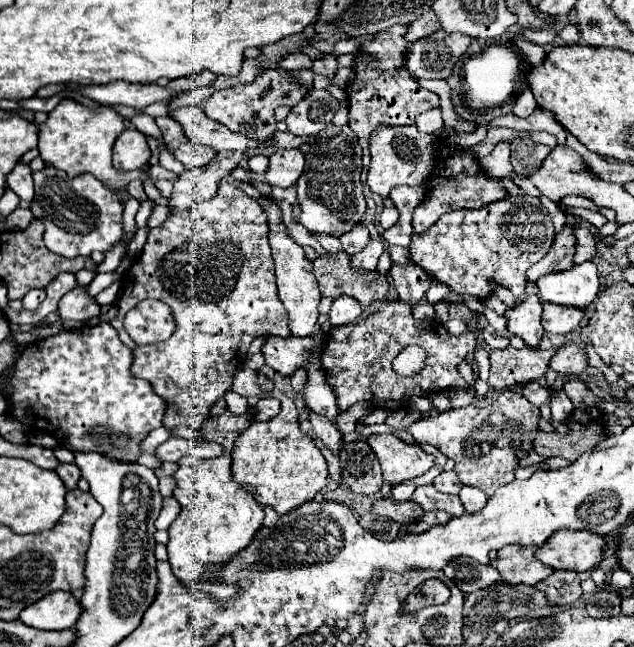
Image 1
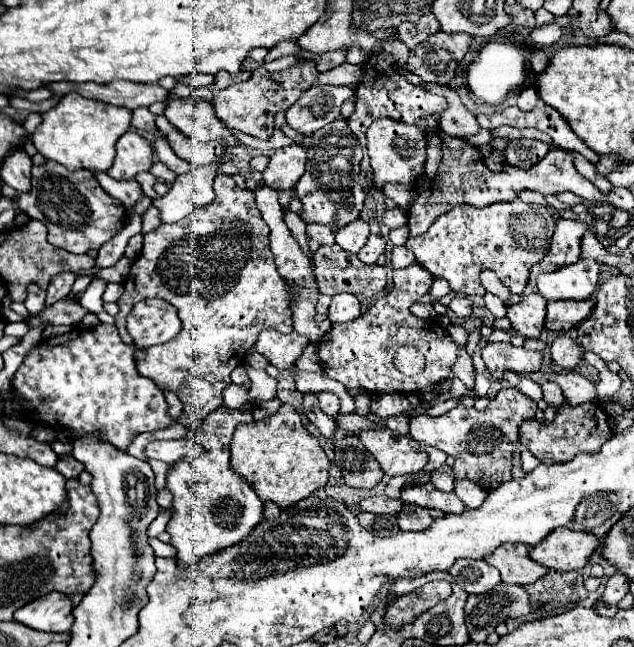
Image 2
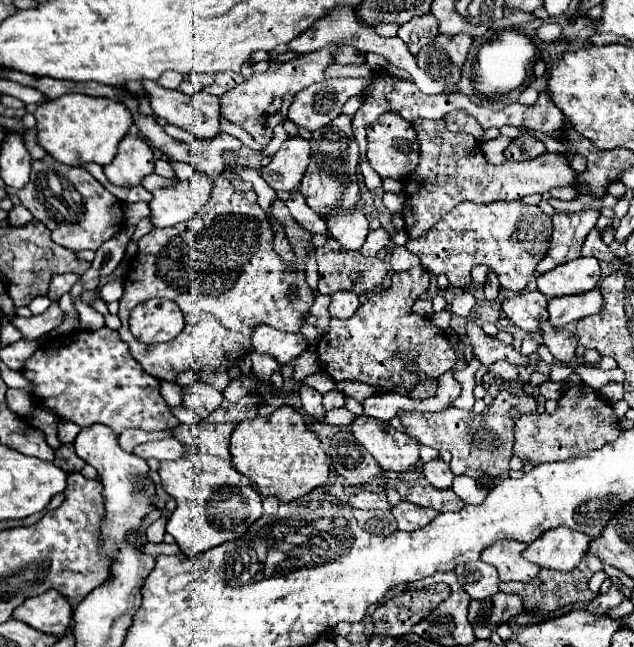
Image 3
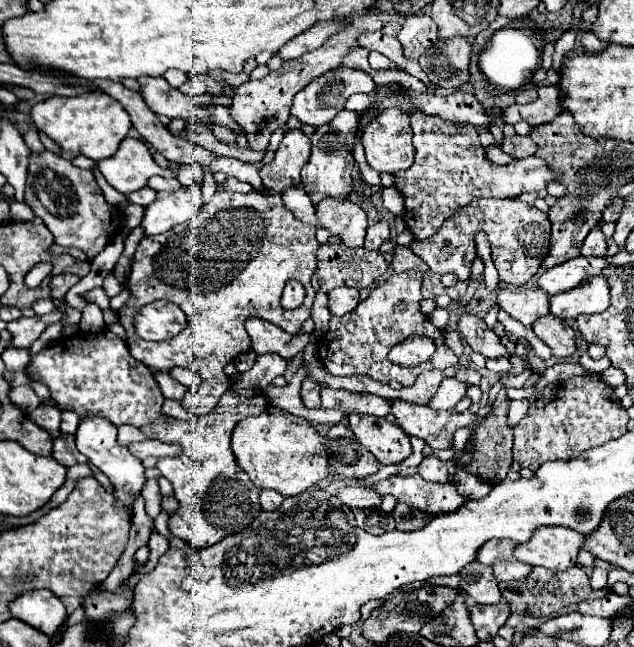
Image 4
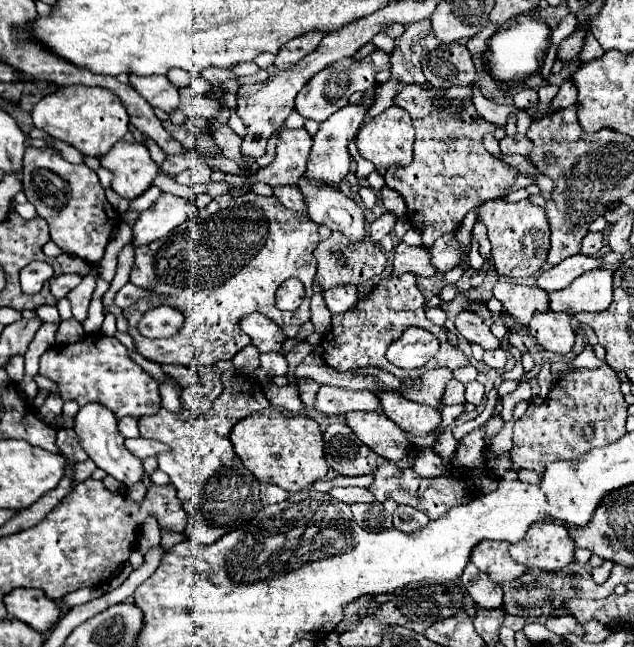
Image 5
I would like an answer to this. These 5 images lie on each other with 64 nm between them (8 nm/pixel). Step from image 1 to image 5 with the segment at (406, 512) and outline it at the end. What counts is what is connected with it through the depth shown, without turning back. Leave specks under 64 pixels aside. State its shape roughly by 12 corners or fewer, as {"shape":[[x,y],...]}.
{"shape":[[330,488],[332,498],[352,502],[372,502],[374,496],[366,488]]}

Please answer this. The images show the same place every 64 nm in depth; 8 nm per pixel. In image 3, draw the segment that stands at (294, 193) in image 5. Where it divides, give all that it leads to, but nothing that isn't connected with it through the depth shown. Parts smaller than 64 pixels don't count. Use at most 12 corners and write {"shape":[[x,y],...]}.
{"shape":[[290,194],[290,214],[312,234],[328,234],[326,222],[306,204]]}

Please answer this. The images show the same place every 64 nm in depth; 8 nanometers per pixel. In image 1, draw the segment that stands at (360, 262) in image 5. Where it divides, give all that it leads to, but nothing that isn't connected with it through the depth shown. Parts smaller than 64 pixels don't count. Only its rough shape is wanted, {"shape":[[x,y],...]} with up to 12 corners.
{"shape":[[326,252],[314,260],[322,296],[384,300],[378,270],[352,268],[352,256]]}

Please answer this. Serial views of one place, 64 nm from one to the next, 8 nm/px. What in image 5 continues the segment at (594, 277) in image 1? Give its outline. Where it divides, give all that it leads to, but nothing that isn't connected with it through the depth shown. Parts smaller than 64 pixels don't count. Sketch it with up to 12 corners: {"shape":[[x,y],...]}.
{"shape":[[576,254],[538,276],[546,292],[570,286],[580,274],[602,268],[600,258]]}

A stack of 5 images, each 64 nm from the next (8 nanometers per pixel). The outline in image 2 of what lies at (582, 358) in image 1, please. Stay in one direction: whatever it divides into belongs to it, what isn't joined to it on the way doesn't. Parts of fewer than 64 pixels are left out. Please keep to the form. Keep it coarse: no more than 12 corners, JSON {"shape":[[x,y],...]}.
{"shape":[[560,332],[548,346],[552,362],[564,370],[582,360],[572,332]]}

